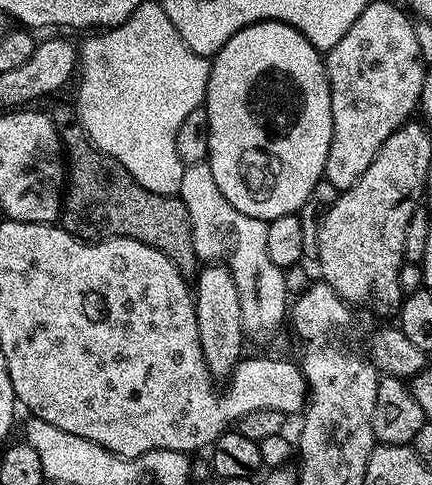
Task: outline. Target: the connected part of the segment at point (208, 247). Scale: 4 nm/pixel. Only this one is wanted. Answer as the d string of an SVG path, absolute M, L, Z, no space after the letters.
M209 164L187 165L183 168L182 178L177 196L188 211L188 219L192 223L192 243L199 262L225 265L226 269L236 279L236 291L240 291L240 311L242 326L246 328L247 338L270 337L277 331L288 317L288 297L286 301L287 274L268 255L268 224L252 215L244 215L244 211L236 211L228 199L216 187L216 179L212 179Z

